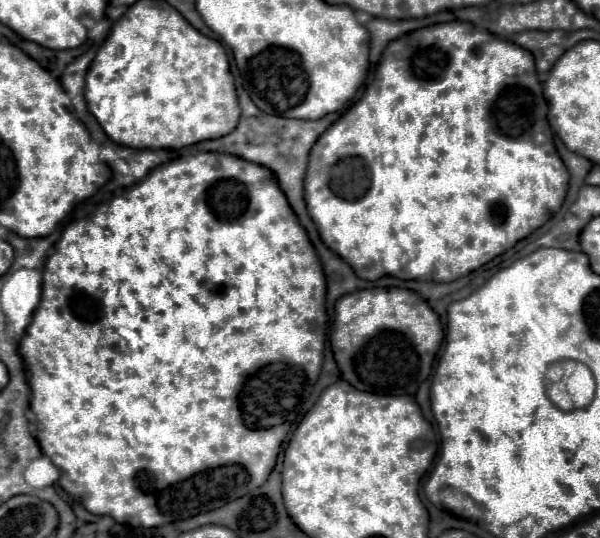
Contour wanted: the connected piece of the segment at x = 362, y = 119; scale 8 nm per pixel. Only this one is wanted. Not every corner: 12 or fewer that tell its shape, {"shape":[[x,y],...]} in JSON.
{"shape":[[391,41],[311,149],[361,279],[447,283],[561,209],[531,51]]}

